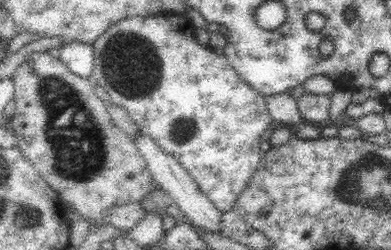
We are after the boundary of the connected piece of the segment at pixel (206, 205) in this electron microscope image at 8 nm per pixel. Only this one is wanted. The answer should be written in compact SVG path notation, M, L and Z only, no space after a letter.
M139 134L134 140L136 148L146 162L146 167L151 173L152 180L159 185L163 191L173 199L174 204L181 210L181 213L191 221L191 224L202 232L219 234L221 230L223 212L220 212L209 199L201 192L199 185L191 178L191 175L177 162L175 158L167 155L151 137Z

